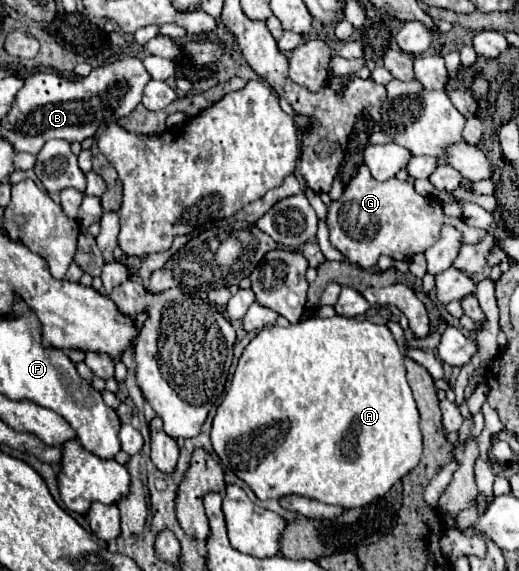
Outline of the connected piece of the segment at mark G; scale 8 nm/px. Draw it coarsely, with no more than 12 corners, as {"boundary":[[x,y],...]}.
{"boundary":[[366,165],[330,203],[332,247],[364,269],[410,261],[442,225],[478,243],[484,229]]}

